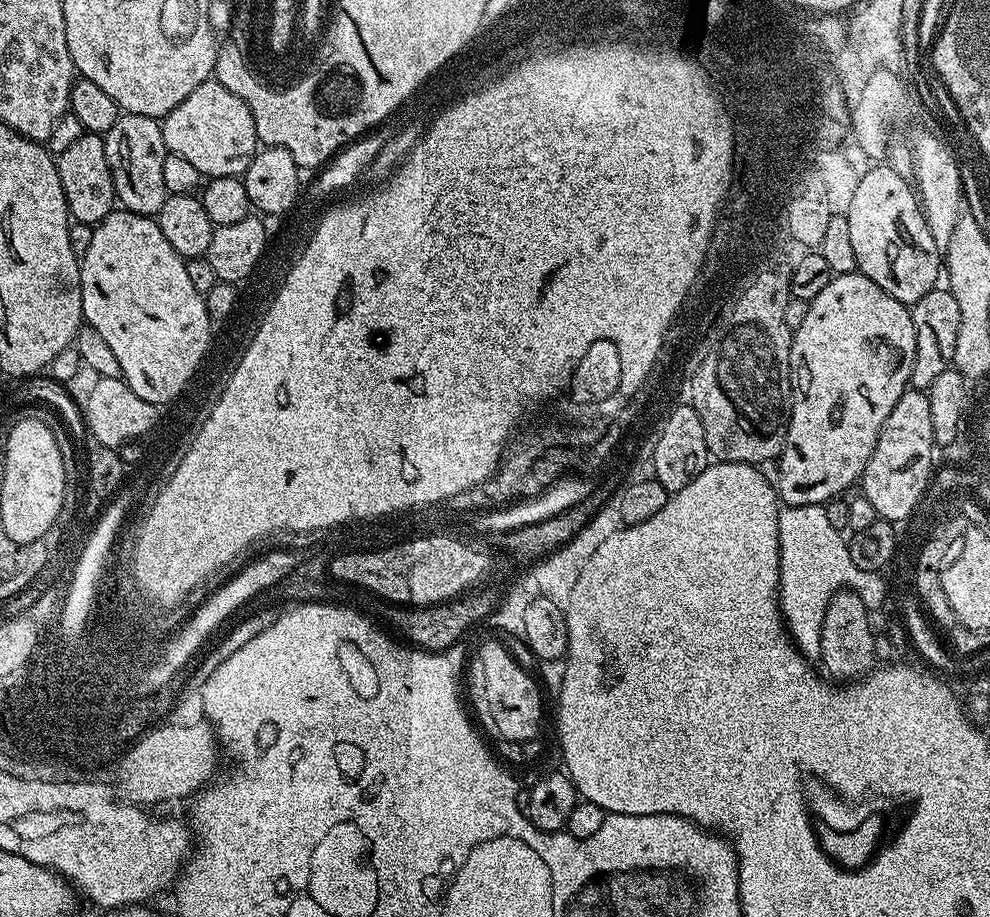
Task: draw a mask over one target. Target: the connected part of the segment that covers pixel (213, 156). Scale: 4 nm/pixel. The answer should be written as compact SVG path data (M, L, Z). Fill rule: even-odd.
M214 78L202 82L202 86L198 86L198 90L194 90L194 94L190 94L190 98L186 98L174 110L170 110L170 114L163 117L162 127L165 149L182 158L187 158L204 178L214 176L243 177L245 170L250 166L250 162L258 151L254 118L246 106L246 102L242 102L239 94L232 91L229 85L220 84Z

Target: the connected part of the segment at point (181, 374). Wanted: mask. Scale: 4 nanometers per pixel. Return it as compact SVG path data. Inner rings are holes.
M127 210L112 211L101 224L93 227L90 246L79 261L84 320L110 346L114 358L118 358L124 383L138 394L138 398L147 401L167 399L180 384L184 384L188 375L199 373L208 349L214 344L211 319L204 305L204 296L194 290L186 274L185 257L177 254L174 246L166 242L153 217Z

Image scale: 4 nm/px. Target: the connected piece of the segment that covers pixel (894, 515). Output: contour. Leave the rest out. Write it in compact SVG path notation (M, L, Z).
M927 391L904 392L878 434L878 442L870 454L870 462L866 462L862 477L862 495L868 499L870 506L874 506L879 519L904 522L911 517L917 507L915 501L920 489L926 486L928 470L934 466L932 448L935 444Z

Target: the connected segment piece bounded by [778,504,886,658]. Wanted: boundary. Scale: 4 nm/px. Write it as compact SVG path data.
M811 504L810 506L784 506L781 507L780 517L778 518L778 542L780 543L780 615L783 616L785 625L792 637L793 644L800 649L800 655L805 658L816 658L820 655L820 643L822 642L822 618L826 618L826 606L830 602L830 598L834 593L841 590L851 590L859 592L862 602L870 610L876 610L880 603L886 600L886 587L881 580L868 580L870 576L864 576L861 580L862 570L854 566L853 559L850 558L850 550L848 549L848 540L842 535L841 529L830 526L830 518L828 517L827 507L823 504Z

